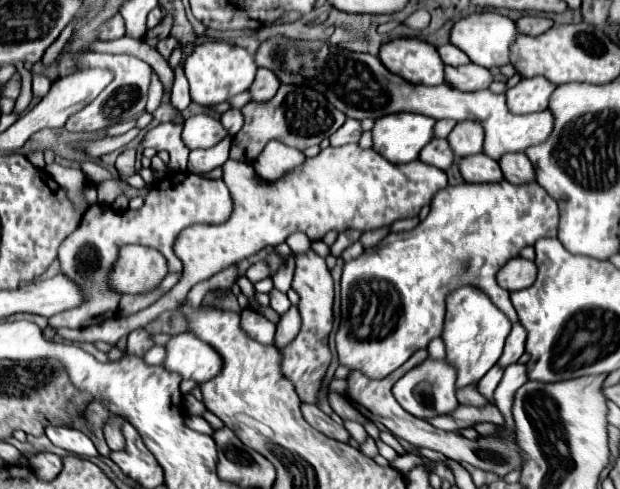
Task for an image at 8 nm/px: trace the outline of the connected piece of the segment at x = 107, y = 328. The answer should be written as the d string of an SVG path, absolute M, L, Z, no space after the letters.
M346 144L342 148L328 146L316 158L308 158L304 166L288 172L284 178L268 186L258 184L254 168L246 162L228 160L222 170L222 180L230 188L236 208L230 220L224 224L194 224L180 232L174 250L176 256L184 262L184 278L170 290L170 294L164 294L152 306L126 318L114 316L82 330L60 328L58 334L62 338L74 342L104 340L116 344L122 336L130 334L130 330L152 322L160 312L176 310L176 302L186 298L194 284L212 278L220 270L260 252L266 246L282 244L296 230L308 234L310 240L320 240L330 230L342 232L348 228L358 228L366 232L390 226L400 218L418 216L420 208L430 204L434 194L448 186L446 172L440 168L428 166L420 160L396 166L374 150L362 150L358 144Z

